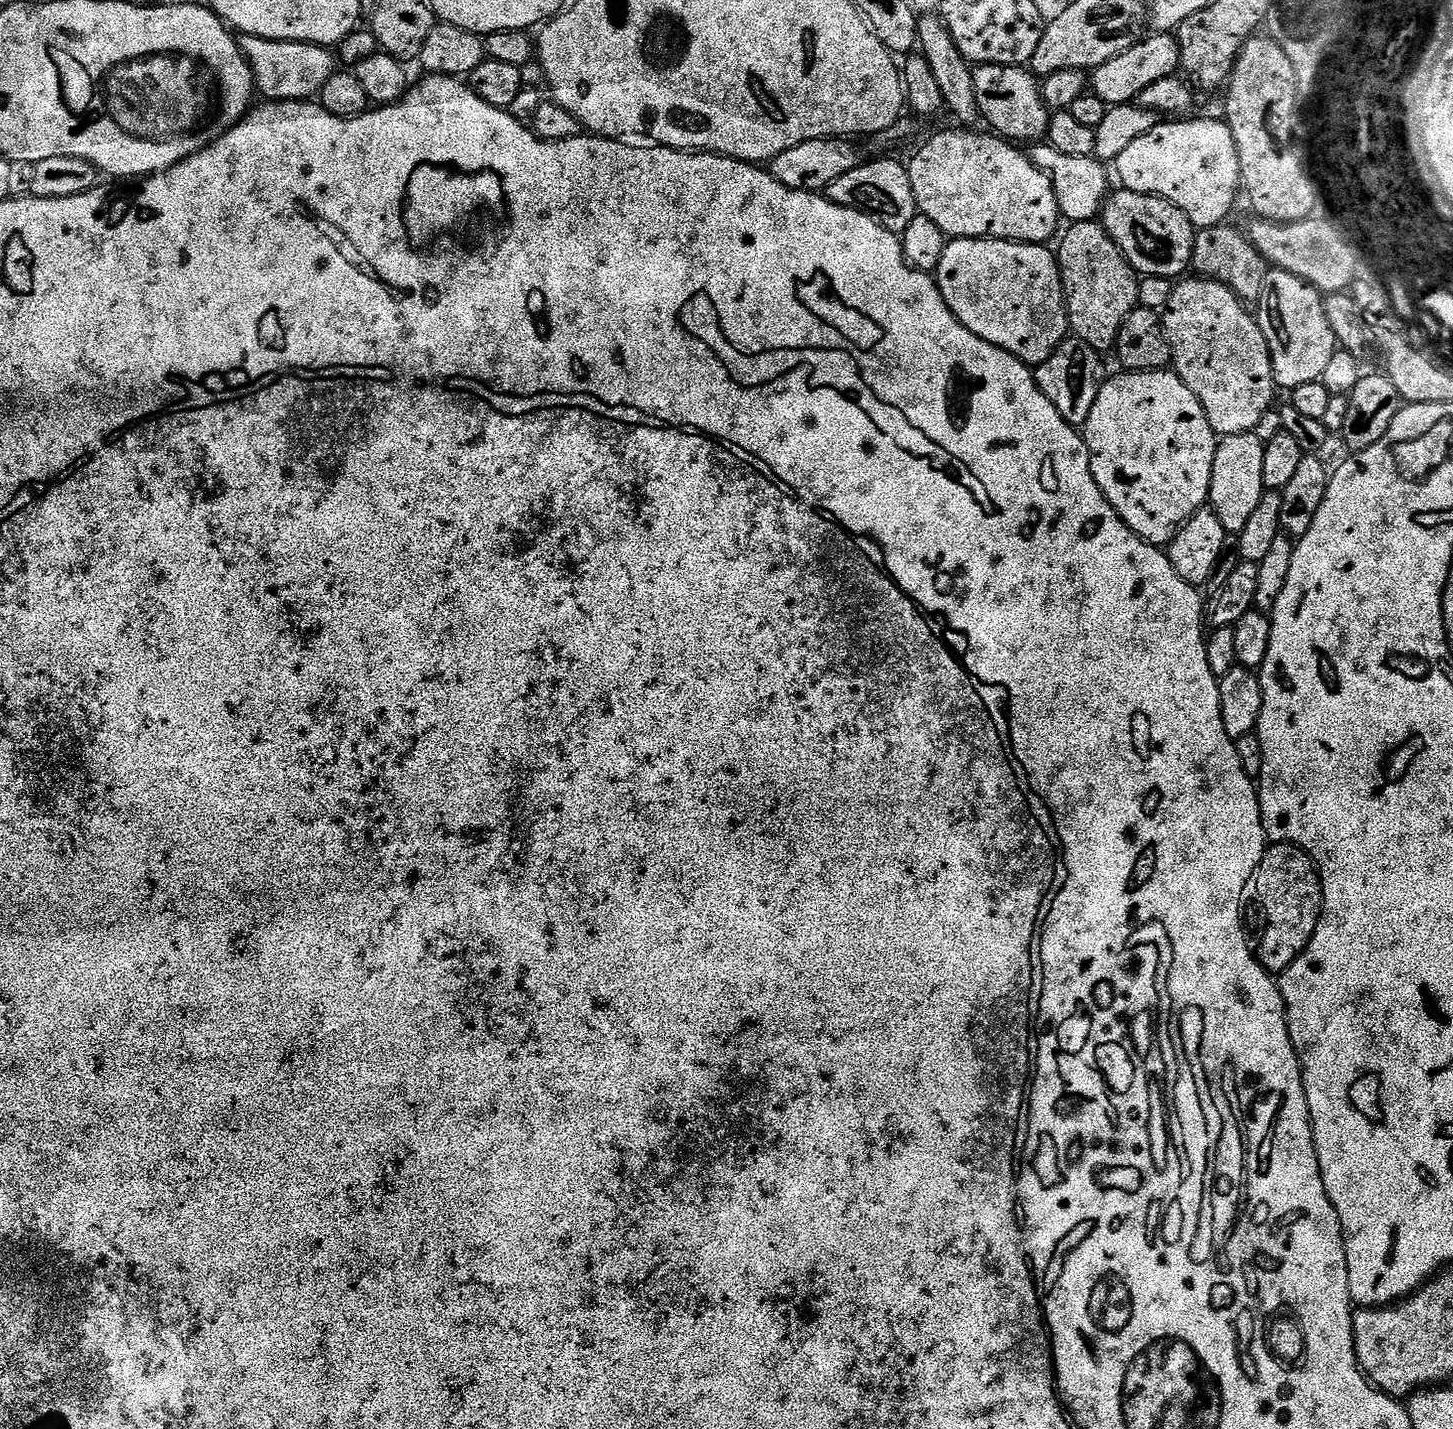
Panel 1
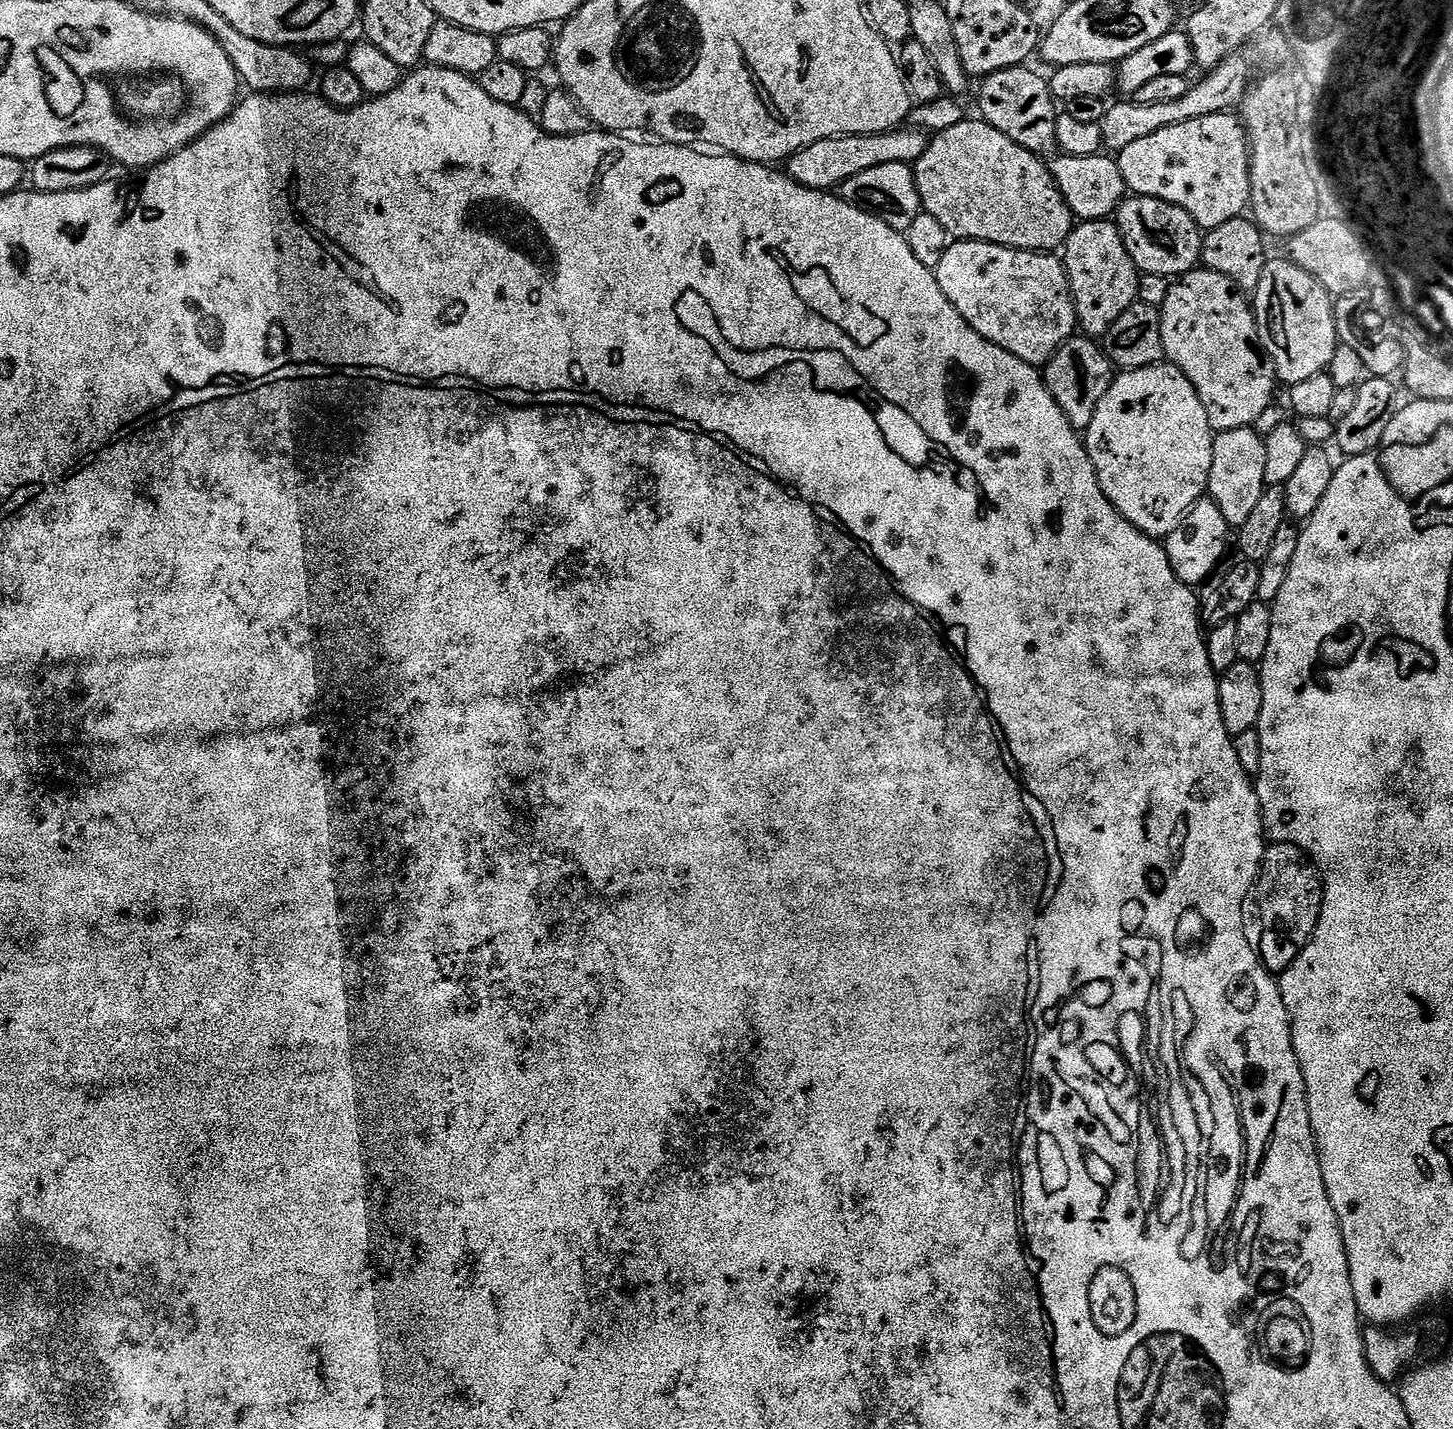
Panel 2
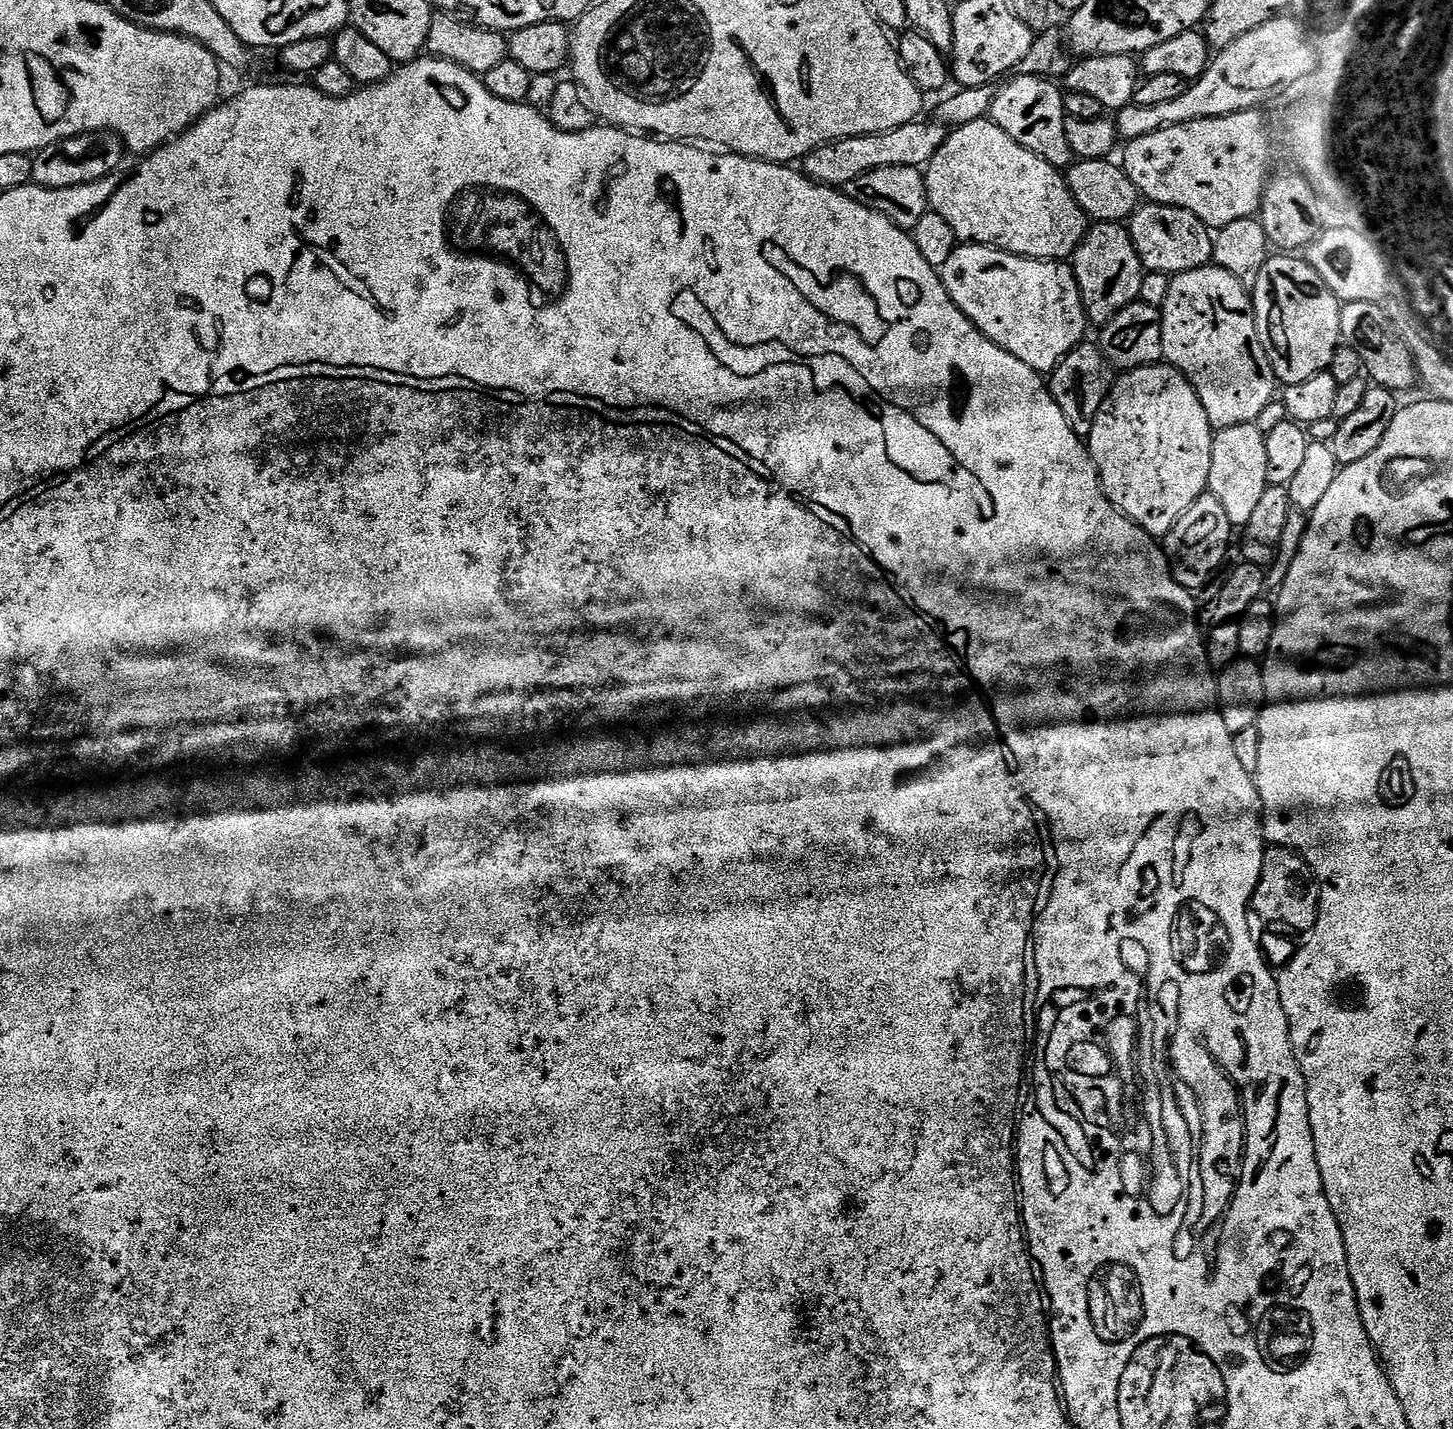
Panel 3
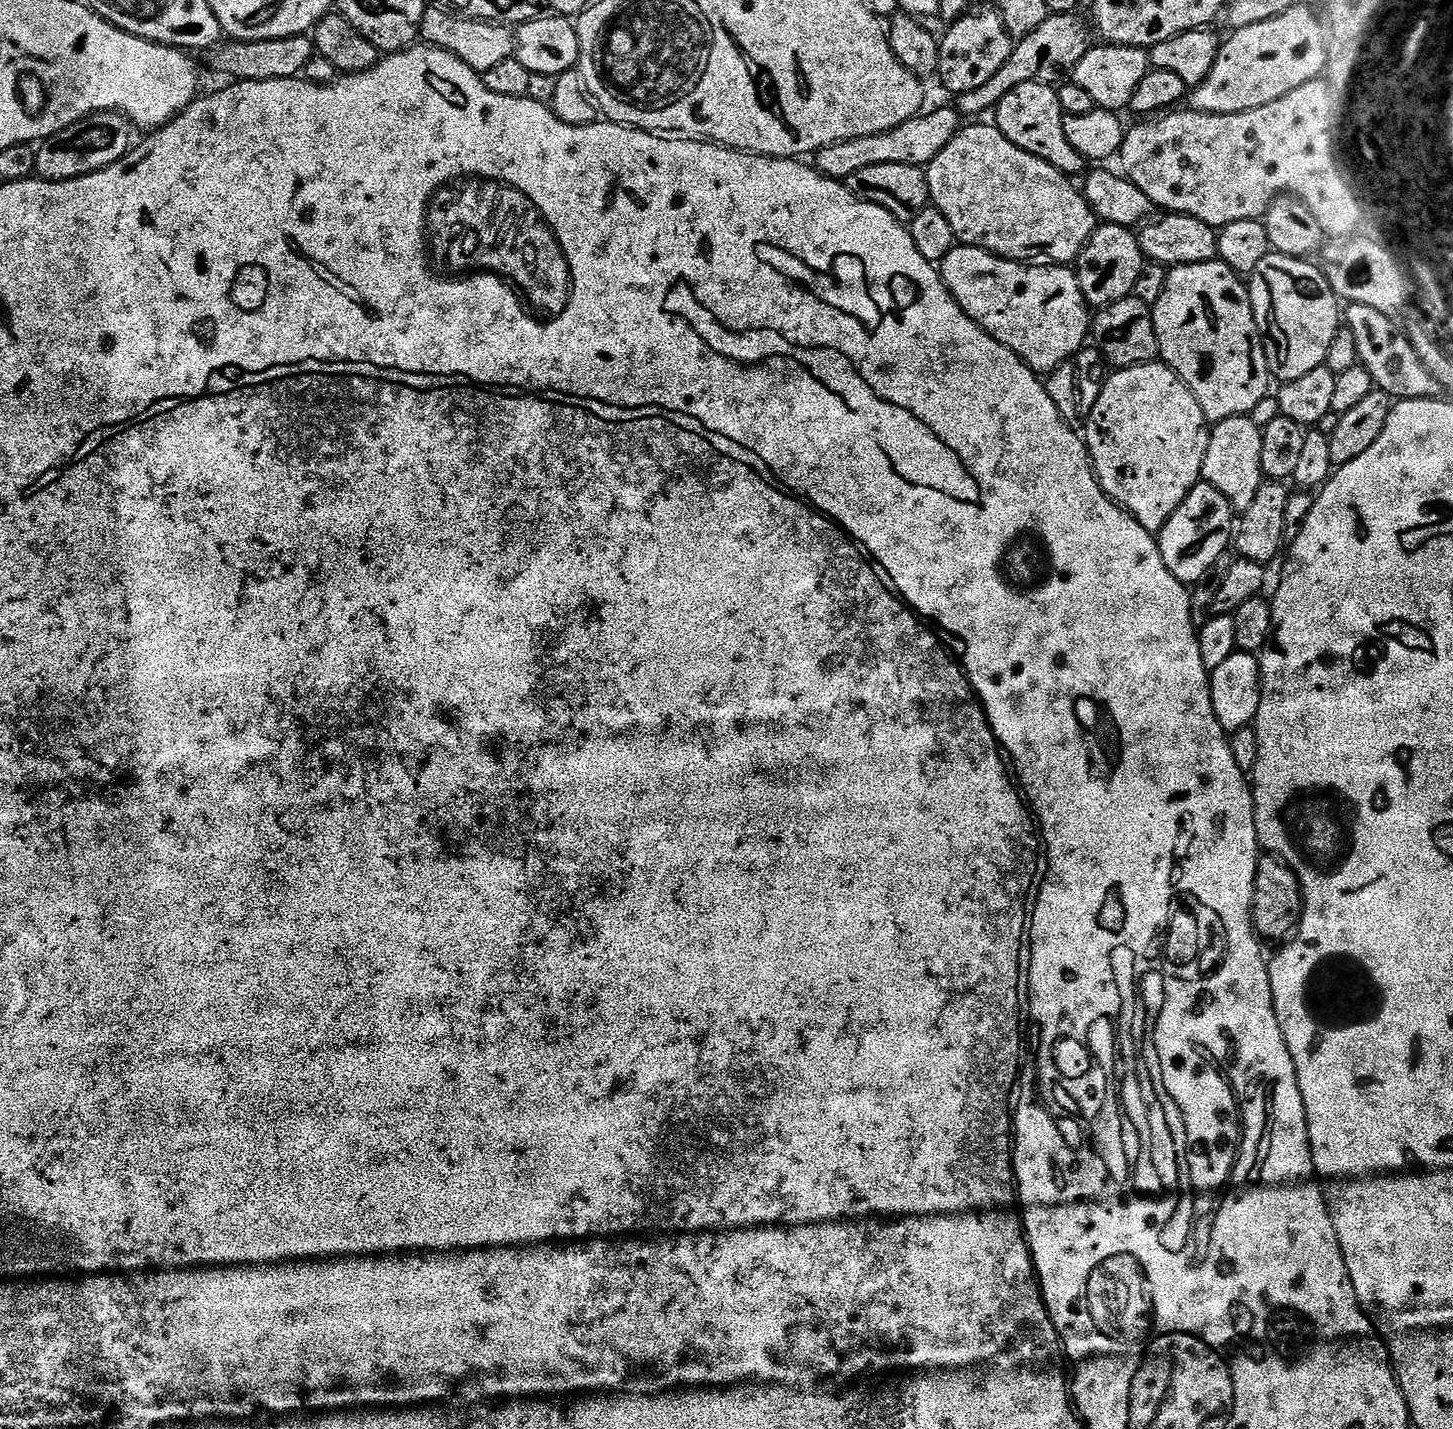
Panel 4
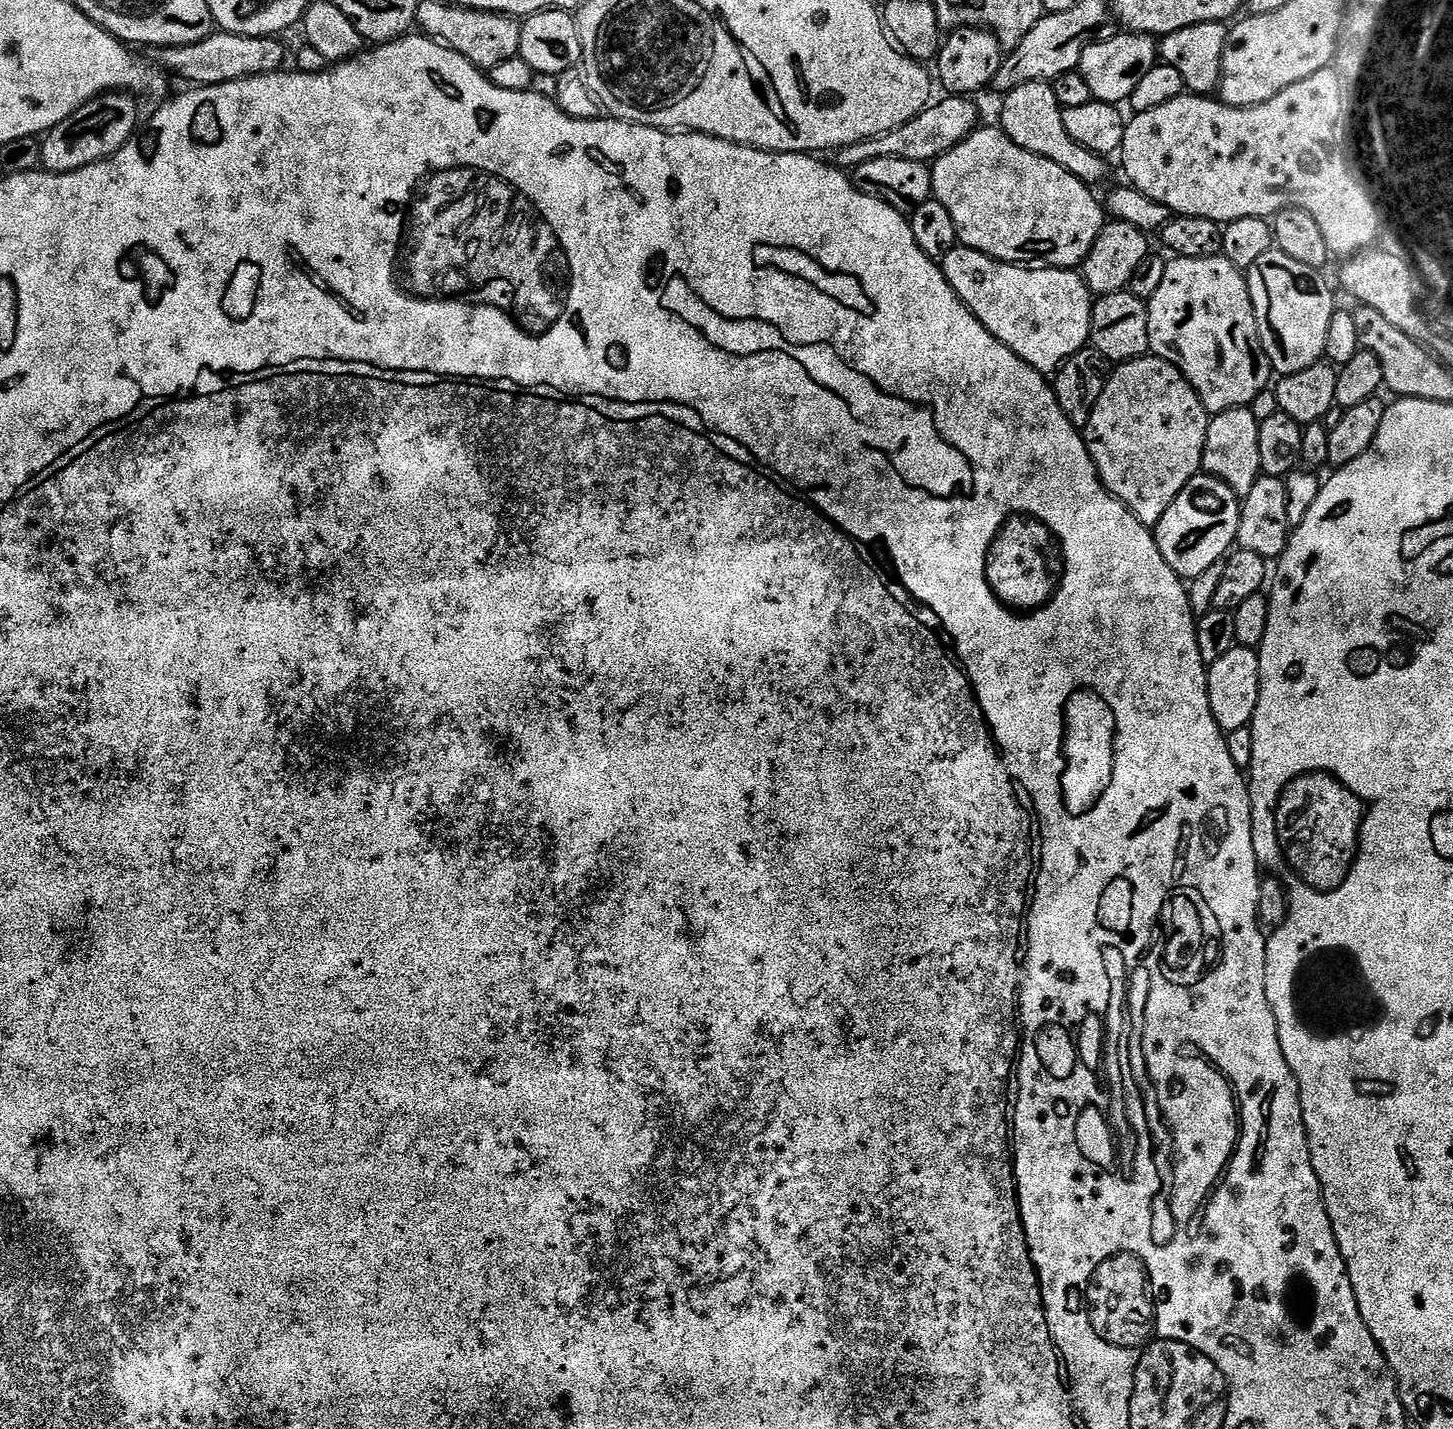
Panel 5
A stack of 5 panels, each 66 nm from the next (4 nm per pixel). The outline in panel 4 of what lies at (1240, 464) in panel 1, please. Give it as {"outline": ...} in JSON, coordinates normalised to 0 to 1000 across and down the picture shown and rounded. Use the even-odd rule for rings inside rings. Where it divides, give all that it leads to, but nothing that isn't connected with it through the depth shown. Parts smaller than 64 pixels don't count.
{"outline":[[[861,290],[844,293],[833,300],[827,336],[840,344],[851,359],[857,358],[863,351],[863,346],[871,334],[869,329],[869,301],[863,298]]]}

